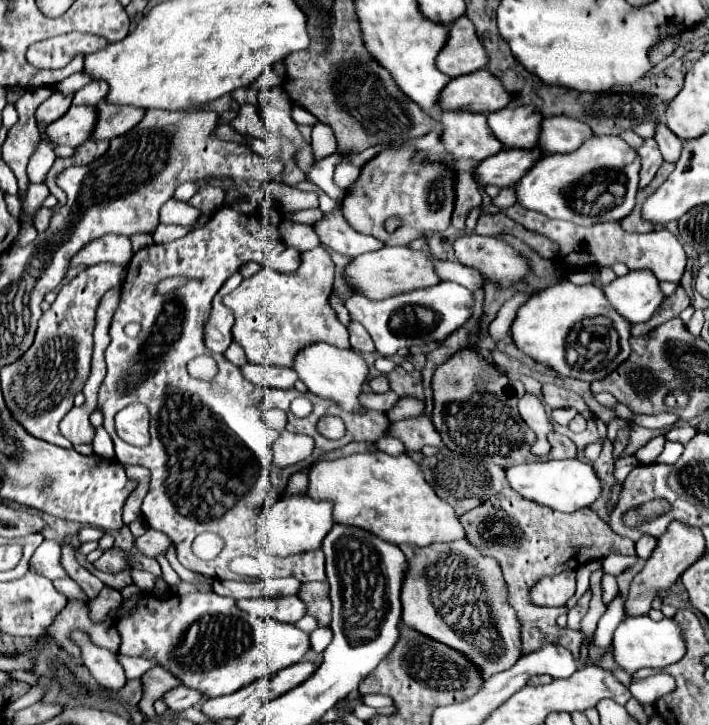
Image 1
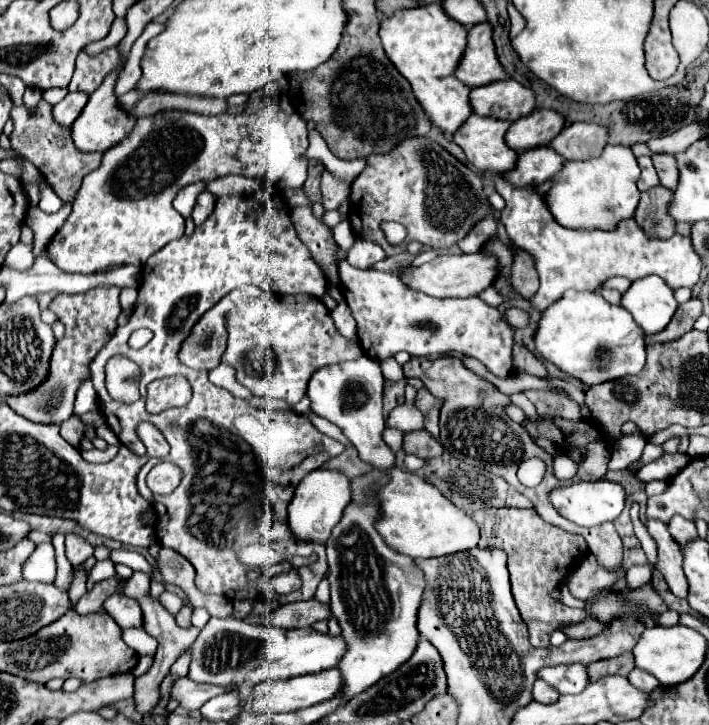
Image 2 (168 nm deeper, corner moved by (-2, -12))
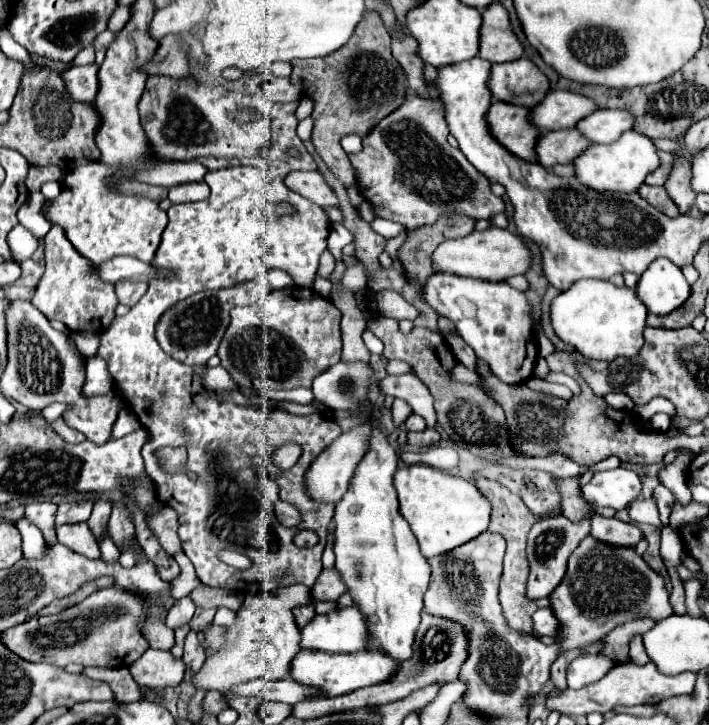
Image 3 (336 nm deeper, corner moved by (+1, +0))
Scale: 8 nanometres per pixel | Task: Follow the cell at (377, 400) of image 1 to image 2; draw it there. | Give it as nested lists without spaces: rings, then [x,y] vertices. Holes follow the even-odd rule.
[[[408,383],[405,386],[407,391],[407,402],[397,406],[395,410],[391,410],[391,416],[387,420],[387,426],[397,428],[401,432],[415,432],[415,430],[423,430],[423,414],[417,410],[417,406],[413,404],[415,398],[415,390]]]

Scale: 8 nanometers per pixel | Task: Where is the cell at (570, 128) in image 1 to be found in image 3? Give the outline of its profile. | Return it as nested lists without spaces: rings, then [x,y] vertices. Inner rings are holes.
[[[596,110],[576,124],[576,130],[592,144],[612,144],[618,136],[632,128],[632,116],[626,110]]]

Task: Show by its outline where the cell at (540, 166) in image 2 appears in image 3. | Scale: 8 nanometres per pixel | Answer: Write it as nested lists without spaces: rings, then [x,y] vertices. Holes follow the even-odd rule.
[[[558,130],[542,134],[534,146],[534,152],[538,164],[550,170],[556,164],[572,162],[588,146],[590,142],[584,140],[576,130]]]

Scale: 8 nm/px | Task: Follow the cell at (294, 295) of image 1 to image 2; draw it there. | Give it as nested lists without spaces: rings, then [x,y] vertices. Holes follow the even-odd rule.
[[[263,294],[261,298],[253,298],[227,316],[227,330],[229,342],[223,352],[223,364],[235,368],[235,378],[249,388],[253,396],[281,398],[291,406],[305,396],[307,380],[313,372],[329,364],[357,360],[363,354],[361,344],[337,332],[325,304],[307,294]]]

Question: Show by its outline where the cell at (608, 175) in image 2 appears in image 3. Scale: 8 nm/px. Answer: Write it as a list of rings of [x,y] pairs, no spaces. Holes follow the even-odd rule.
[[[624,132],[620,136],[620,140],[608,144],[608,146],[592,146],[588,150],[584,150],[576,160],[576,178],[582,186],[592,188],[594,192],[602,194],[602,192],[636,192],[640,188],[640,184],[644,182],[646,174],[652,172],[654,168],[658,168],[658,156],[656,156],[656,148],[650,142],[650,138],[640,136],[638,132]]]

